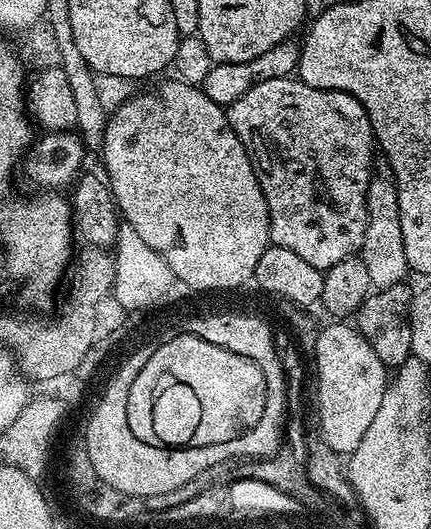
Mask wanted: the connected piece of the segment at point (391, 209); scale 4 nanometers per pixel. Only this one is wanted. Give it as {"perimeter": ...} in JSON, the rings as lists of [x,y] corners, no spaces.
{"perimeter":[[[371,174],[366,194],[366,208],[368,225],[364,229],[360,257],[364,261],[364,266],[368,268],[368,281],[371,288],[388,289],[397,283],[407,282],[410,266],[408,257],[404,257],[404,233],[400,233],[398,190],[389,174]]]}

